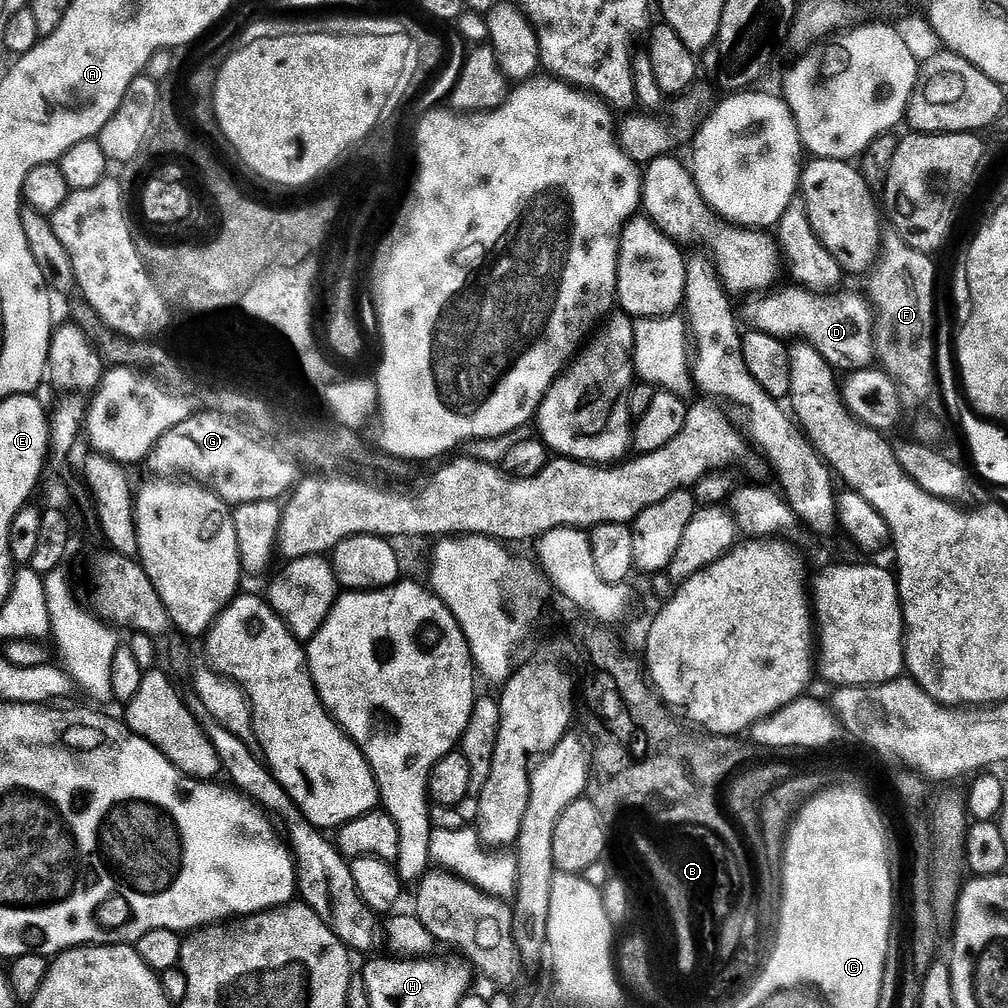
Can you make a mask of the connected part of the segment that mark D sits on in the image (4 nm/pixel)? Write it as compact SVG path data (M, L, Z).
M799 286L787 287L777 287L767 294L749 295L745 299L748 301L739 305L739 319L744 324L748 323L747 327L751 331L770 334L785 342L801 338L805 343L814 346L818 354L822 354L822 358L826 358L826 362L837 370L864 370L871 365L868 363L876 360L874 313L863 295L817 296Z

